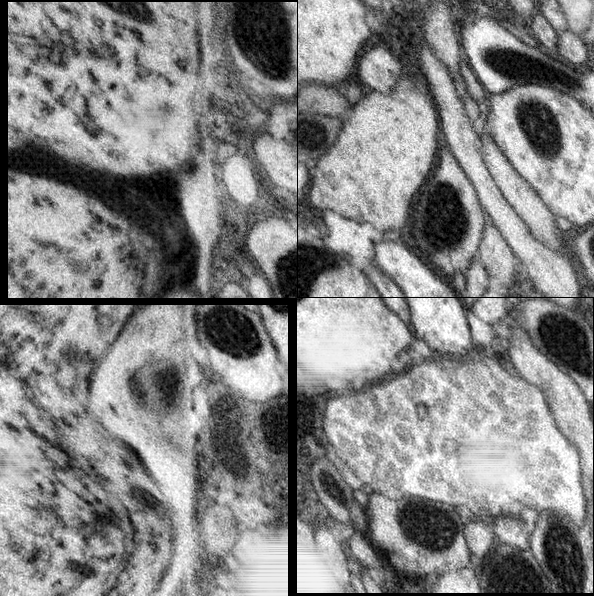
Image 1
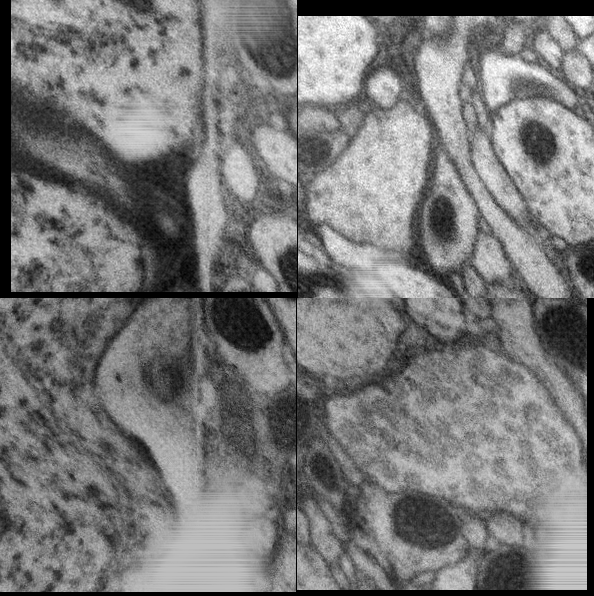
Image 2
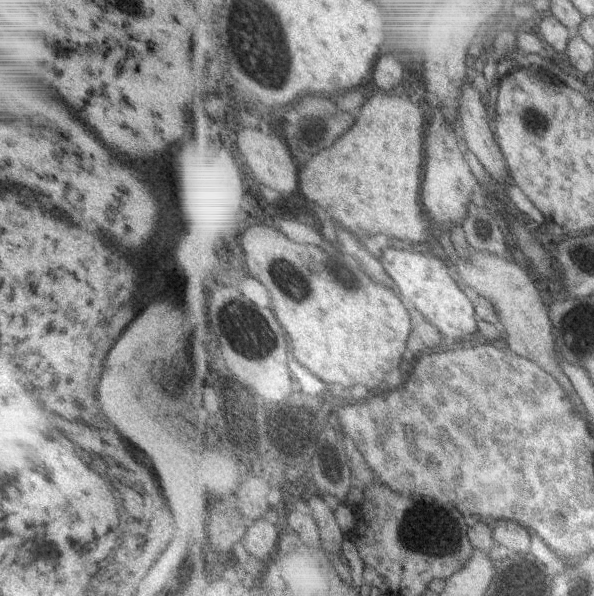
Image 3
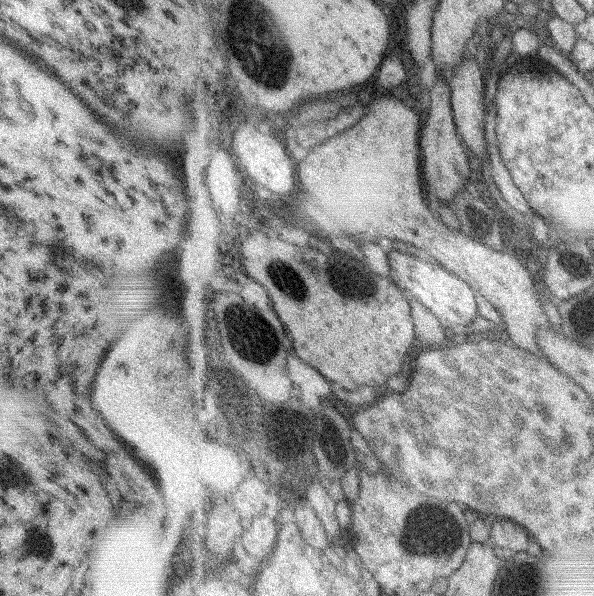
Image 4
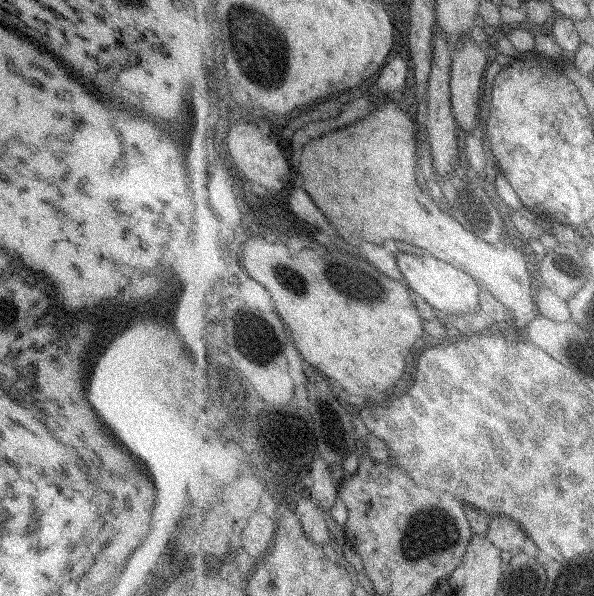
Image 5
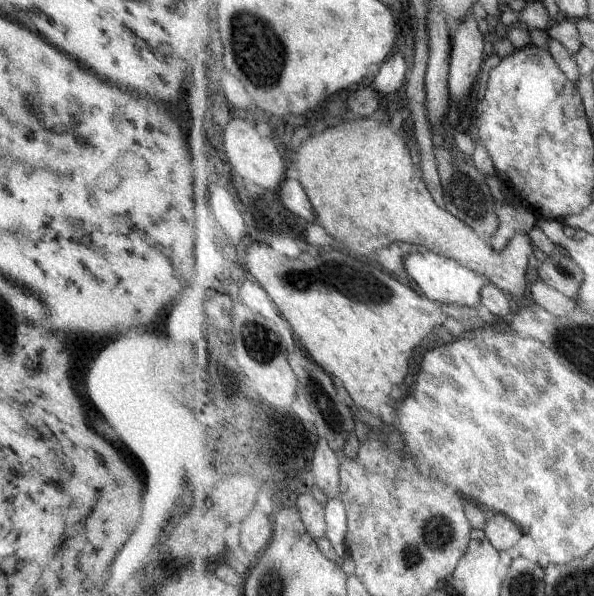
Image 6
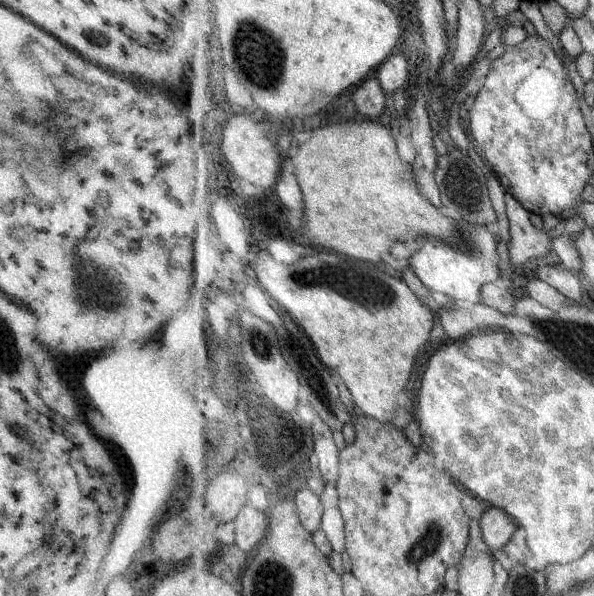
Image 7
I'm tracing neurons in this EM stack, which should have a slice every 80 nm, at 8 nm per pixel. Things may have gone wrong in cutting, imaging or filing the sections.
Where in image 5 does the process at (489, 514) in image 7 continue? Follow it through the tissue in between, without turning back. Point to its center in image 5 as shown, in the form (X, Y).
(507, 535)

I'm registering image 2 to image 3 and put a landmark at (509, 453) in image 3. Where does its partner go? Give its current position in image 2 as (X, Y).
(502, 446)

